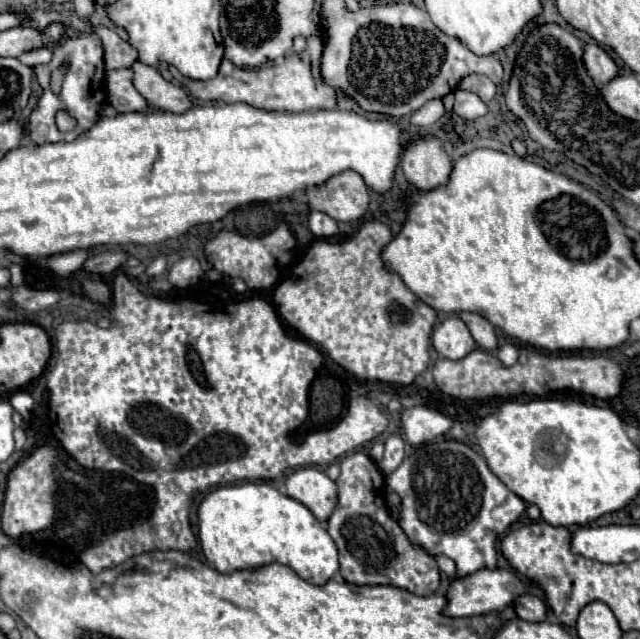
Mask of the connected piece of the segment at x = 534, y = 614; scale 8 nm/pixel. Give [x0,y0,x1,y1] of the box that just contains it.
[514,594,546,622]

